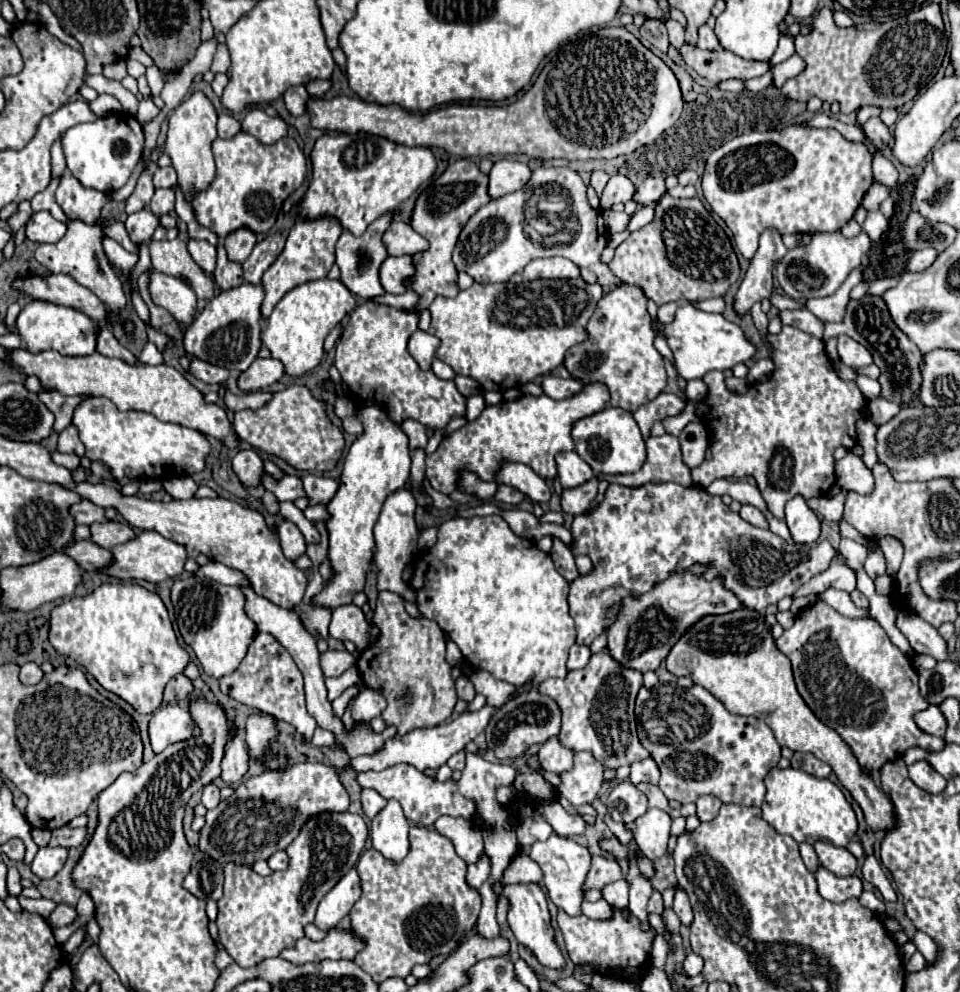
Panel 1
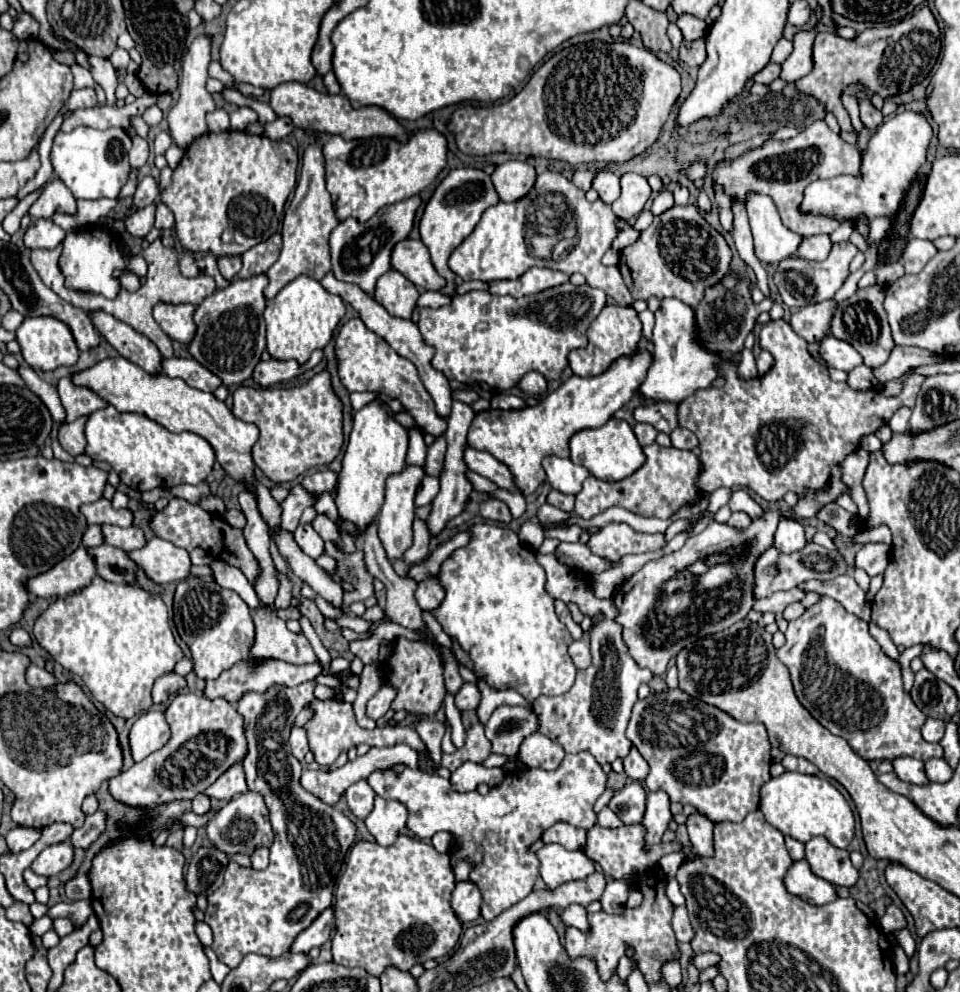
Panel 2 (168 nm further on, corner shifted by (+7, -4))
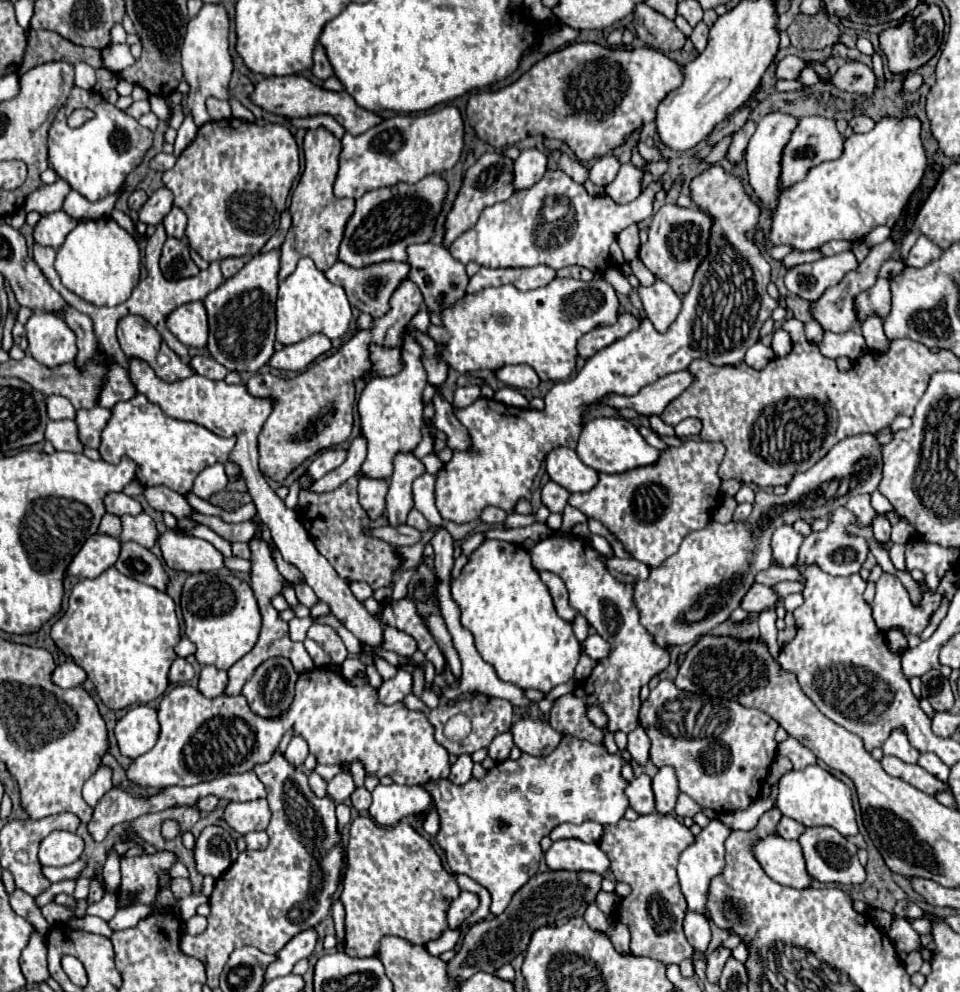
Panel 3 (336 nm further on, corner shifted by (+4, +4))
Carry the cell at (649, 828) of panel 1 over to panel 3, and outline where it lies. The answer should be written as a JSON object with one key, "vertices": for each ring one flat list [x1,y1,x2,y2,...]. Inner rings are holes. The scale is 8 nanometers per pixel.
{"vertices":[[672,767,658,769,658,773,652,778,652,789,656,795,656,811,662,815,674,811,680,789,678,789,676,771,672,771]]}

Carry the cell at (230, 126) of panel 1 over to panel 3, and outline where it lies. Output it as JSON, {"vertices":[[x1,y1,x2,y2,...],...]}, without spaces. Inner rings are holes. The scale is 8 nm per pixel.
{"vertices":[[208,97,206,99,206,107,208,107,208,113,210,113,212,121,220,121,220,119,228,119,230,117,228,101,220,101,220,99]]}

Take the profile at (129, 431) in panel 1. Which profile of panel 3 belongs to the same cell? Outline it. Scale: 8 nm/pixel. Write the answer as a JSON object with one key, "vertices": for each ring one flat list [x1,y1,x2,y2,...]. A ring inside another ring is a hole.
{"vertices":[[136,395,112,409,112,417,102,431,102,445,98,451,102,459,112,465,120,463,120,457,124,455,134,459,140,467,138,481,144,487,164,485,180,495,186,495,192,491,194,479,202,469,228,461,234,443,236,437,220,437,198,423,172,419,164,415,160,405,150,403,146,395]]}

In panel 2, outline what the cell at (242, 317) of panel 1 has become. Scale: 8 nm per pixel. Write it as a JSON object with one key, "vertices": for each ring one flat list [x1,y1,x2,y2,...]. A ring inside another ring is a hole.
{"vertices":[[257,275,253,279,235,279,227,289,215,291,195,309,193,319,197,325,197,333,187,345,187,351,195,361,221,377,227,387,241,385,245,379,249,379,253,367,261,361,261,353,265,349,265,287,265,275]]}

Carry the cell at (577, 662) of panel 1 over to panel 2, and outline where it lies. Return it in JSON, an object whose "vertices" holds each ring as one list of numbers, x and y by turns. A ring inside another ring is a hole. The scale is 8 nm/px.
{"vertices":[[583,637,579,641,573,641,569,645,569,657,573,659,577,669,587,669,591,663,591,653,589,653,589,639]]}

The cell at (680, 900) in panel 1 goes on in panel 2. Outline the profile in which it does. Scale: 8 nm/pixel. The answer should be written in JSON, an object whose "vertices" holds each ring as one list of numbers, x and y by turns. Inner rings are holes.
{"vertices":[[685,905,675,907,671,925,673,925,673,931,675,931,675,935,677,935,677,941,691,941,693,931,691,931,691,923,689,923,689,917,687,917,687,909,685,909]]}

